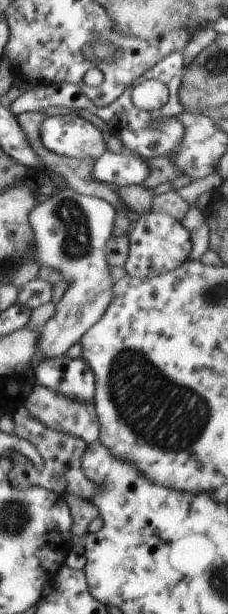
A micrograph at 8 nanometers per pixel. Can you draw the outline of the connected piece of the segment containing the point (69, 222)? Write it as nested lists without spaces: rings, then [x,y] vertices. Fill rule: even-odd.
[[[69,186],[63,187],[61,189],[57,189],[57,191],[46,197],[41,197],[41,199],[35,205],[35,209],[29,213],[29,223],[31,223],[31,227],[33,227],[33,257],[35,257],[35,261],[39,263],[42,267],[51,267],[51,269],[55,269],[55,271],[59,271],[61,273],[61,277],[63,280],[69,281],[69,288],[65,291],[65,295],[63,295],[62,299],[56,304],[55,313],[53,317],[49,319],[49,321],[45,324],[45,327],[41,329],[39,335],[39,341],[37,341],[37,350],[38,353],[35,357],[35,365],[31,368],[25,370],[25,375],[29,375],[31,379],[34,379],[34,367],[36,366],[36,362],[40,359],[43,361],[49,361],[49,359],[55,359],[55,357],[61,357],[61,355],[66,355],[67,350],[75,343],[79,342],[81,337],[97,323],[98,319],[103,317],[105,311],[107,311],[107,307],[109,307],[109,303],[111,303],[111,299],[113,299],[113,289],[115,284],[115,279],[111,277],[111,268],[109,263],[107,263],[107,257],[105,257],[105,247],[107,247],[107,241],[111,239],[113,235],[113,225],[115,225],[115,215],[117,215],[117,211],[115,211],[115,207],[111,205],[108,201],[105,201],[103,198],[98,195],[89,195],[87,193],[81,194],[78,190],[71,188]]]

